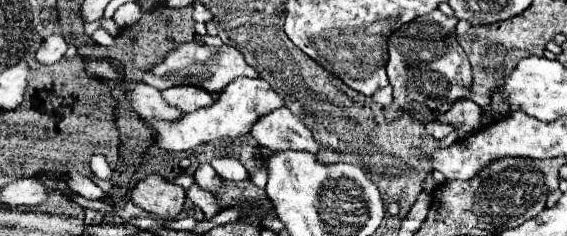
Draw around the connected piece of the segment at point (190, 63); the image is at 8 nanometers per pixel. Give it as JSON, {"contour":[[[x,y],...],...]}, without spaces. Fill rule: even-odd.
{"contour":[[[189,42],[183,44],[181,48],[175,48],[161,64],[155,64],[145,76],[143,82],[155,86],[157,90],[167,90],[171,86],[183,86],[183,84],[193,84],[193,86],[205,86],[209,92],[221,92],[223,88],[227,88],[227,84],[231,84],[235,78],[257,78],[259,72],[255,72],[255,68],[251,68],[243,54],[239,50],[235,50],[229,44],[223,44],[221,48],[215,46],[207,46],[207,44],[199,44],[199,42]]]}

